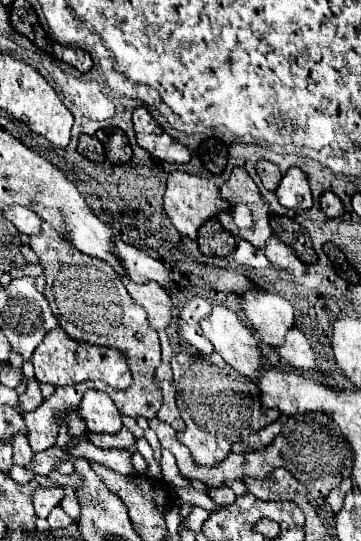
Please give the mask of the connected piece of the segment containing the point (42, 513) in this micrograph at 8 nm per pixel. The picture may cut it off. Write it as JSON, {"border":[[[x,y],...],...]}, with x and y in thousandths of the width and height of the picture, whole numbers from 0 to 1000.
{"border":[[[169,898],[152,902],[102,902],[91,913],[91,935],[97,935],[97,950],[108,957],[130,957],[136,946],[163,935],[163,928],[175,924],[180,909]]]}

